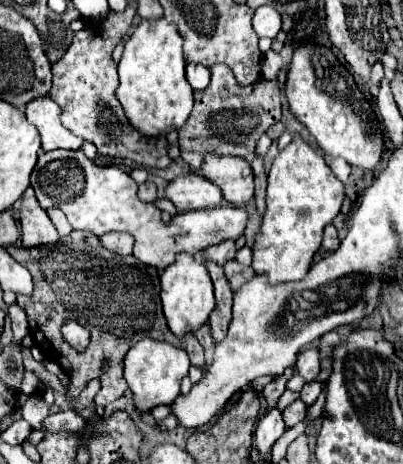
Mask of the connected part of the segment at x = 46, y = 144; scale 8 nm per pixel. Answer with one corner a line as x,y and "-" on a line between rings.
35,98
25,108
27,120
39,130
41,134
41,148
45,152
65,148
77,150
83,144
83,138
73,136
59,120
59,106
49,98

